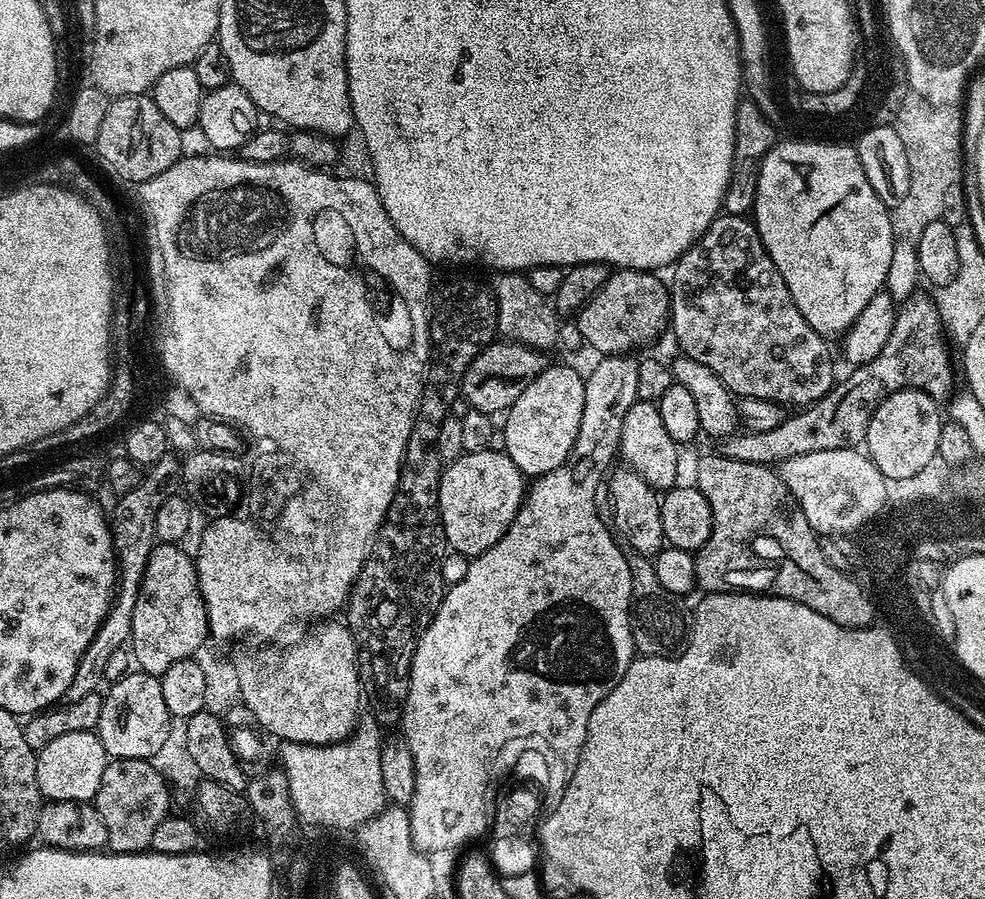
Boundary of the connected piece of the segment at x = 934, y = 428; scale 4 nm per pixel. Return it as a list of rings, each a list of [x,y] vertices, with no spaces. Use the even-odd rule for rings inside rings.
[[[917,388],[898,390],[887,396],[874,410],[864,435],[866,453],[874,466],[878,466],[886,478],[910,478],[922,470],[938,450],[940,412],[942,416],[941,405]]]

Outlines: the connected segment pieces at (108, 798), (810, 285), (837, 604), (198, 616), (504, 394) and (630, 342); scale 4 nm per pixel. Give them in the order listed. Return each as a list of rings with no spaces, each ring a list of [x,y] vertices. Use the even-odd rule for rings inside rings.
[[[109,759],[106,770],[102,770],[102,786],[98,786],[94,801],[102,823],[106,825],[108,848],[114,852],[143,852],[151,849],[158,822],[162,822],[170,814],[168,794],[170,795],[169,783],[164,780],[162,774],[154,770],[151,760]]]
[[[782,140],[773,143],[764,159],[758,165],[758,171],[755,175],[756,197],[750,212],[754,217],[758,234],[762,238],[762,246],[766,250],[766,254],[770,254],[778,274],[782,274],[782,278],[794,298],[794,306],[798,306],[802,318],[806,318],[806,322],[810,322],[810,326],[818,335],[825,338],[833,338],[832,336],[840,338],[848,331],[849,326],[856,321],[858,314],[862,314],[862,309],[866,306],[866,302],[870,302],[870,298],[874,298],[874,294],[881,292],[888,283],[890,258],[894,254],[894,246],[897,241],[897,237],[892,231],[890,208],[889,205],[880,201],[878,194],[874,194],[874,186],[870,186],[870,178],[866,178],[866,170],[862,170],[860,155],[858,155],[851,143],[824,142],[828,144],[819,144],[816,140]]]
[[[711,454],[697,462],[696,476],[694,486],[706,498],[706,502],[710,502],[712,511],[710,538],[706,538],[703,549],[695,553],[696,588],[702,590],[701,593],[742,591],[781,596],[787,600],[795,597],[797,601],[808,604],[804,596],[796,596],[796,592],[792,592],[792,588],[800,588],[800,580],[804,580],[804,572],[800,572],[800,568],[808,568],[808,580],[812,580],[812,584],[824,584],[824,580],[832,580],[832,600],[828,600],[828,592],[824,592],[824,596],[820,596],[820,604],[812,604],[810,610],[822,614],[822,618],[840,621],[840,624],[860,626],[868,620],[867,600],[860,599],[860,593],[848,580],[824,564],[820,553],[816,552],[813,536],[809,536],[808,526],[804,522],[804,514],[798,502],[795,497],[788,496],[785,491],[786,484],[776,470],[766,472],[763,468],[732,464],[721,460],[718,454]]]
[[[157,543],[146,562],[138,602],[134,602],[132,659],[139,671],[152,676],[160,677],[174,662],[195,657],[210,636],[206,606],[196,577],[196,562],[182,549],[180,544]]]
[[[509,338],[500,342],[504,344],[498,343],[492,342],[484,348],[474,358],[474,362],[470,362],[464,379],[460,381],[460,396],[465,400],[465,405],[491,417],[495,417],[496,412],[507,413],[508,407],[518,402],[518,394],[522,394],[522,390],[526,390],[526,386],[534,382],[534,378],[546,364],[544,356],[535,348]]]
[[[621,268],[613,271],[607,282],[590,298],[590,302],[581,308],[575,317],[575,322],[580,330],[581,338],[585,345],[593,348],[596,354],[628,354],[639,344],[648,344],[660,331],[667,329],[670,324],[672,310],[672,297],[667,283],[659,280],[655,271],[639,272],[633,268]]]

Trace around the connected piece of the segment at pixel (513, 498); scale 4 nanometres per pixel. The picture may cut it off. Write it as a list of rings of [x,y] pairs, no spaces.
[[[489,446],[477,452],[465,452],[453,464],[447,465],[440,474],[440,521],[444,527],[447,547],[464,556],[480,556],[514,522],[524,500],[526,477],[514,466],[507,452]]]

